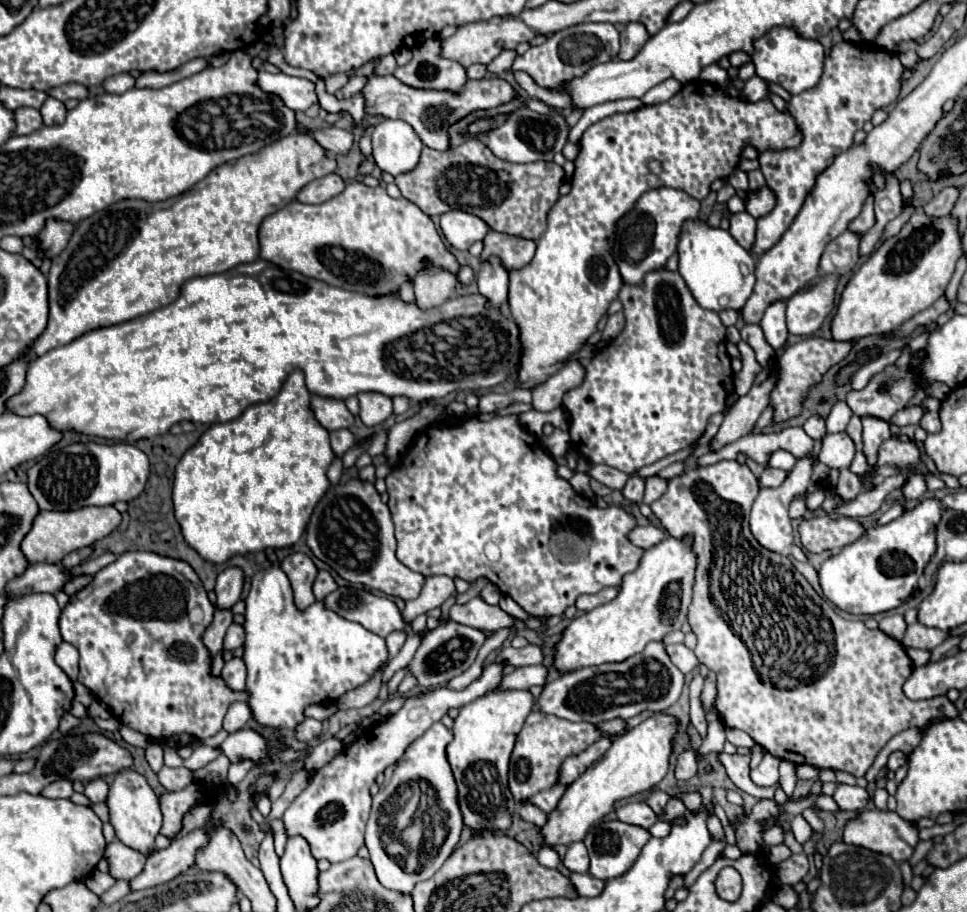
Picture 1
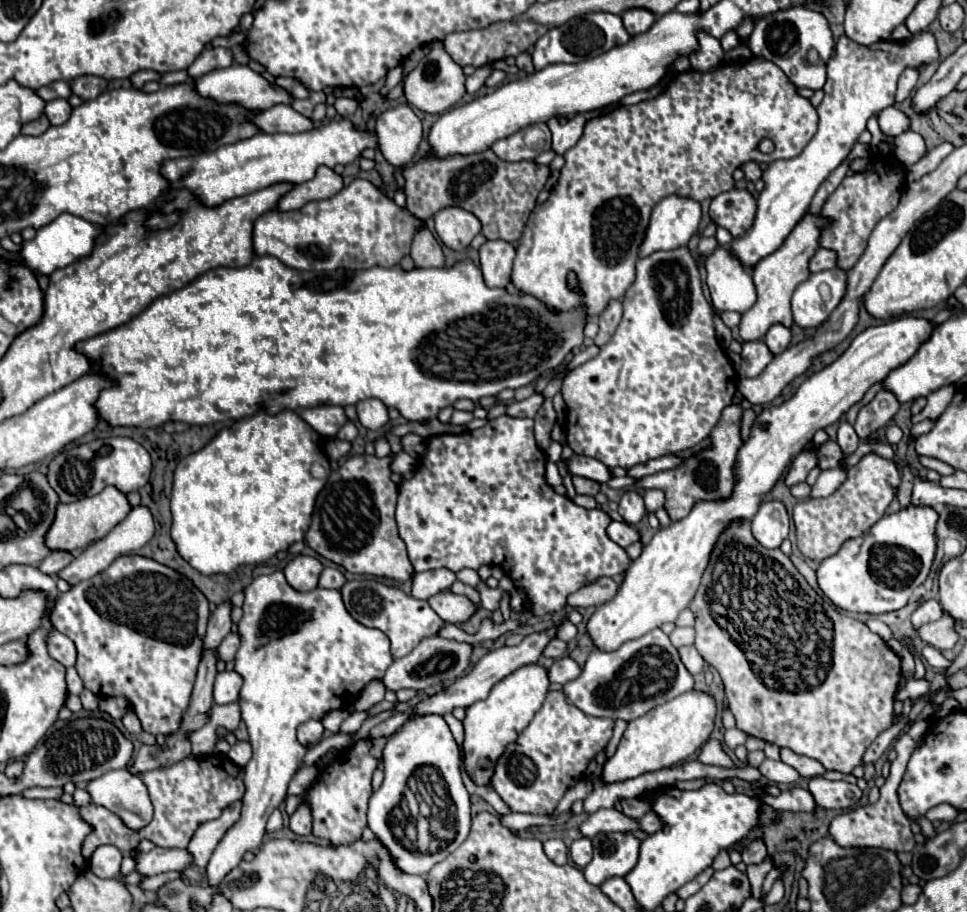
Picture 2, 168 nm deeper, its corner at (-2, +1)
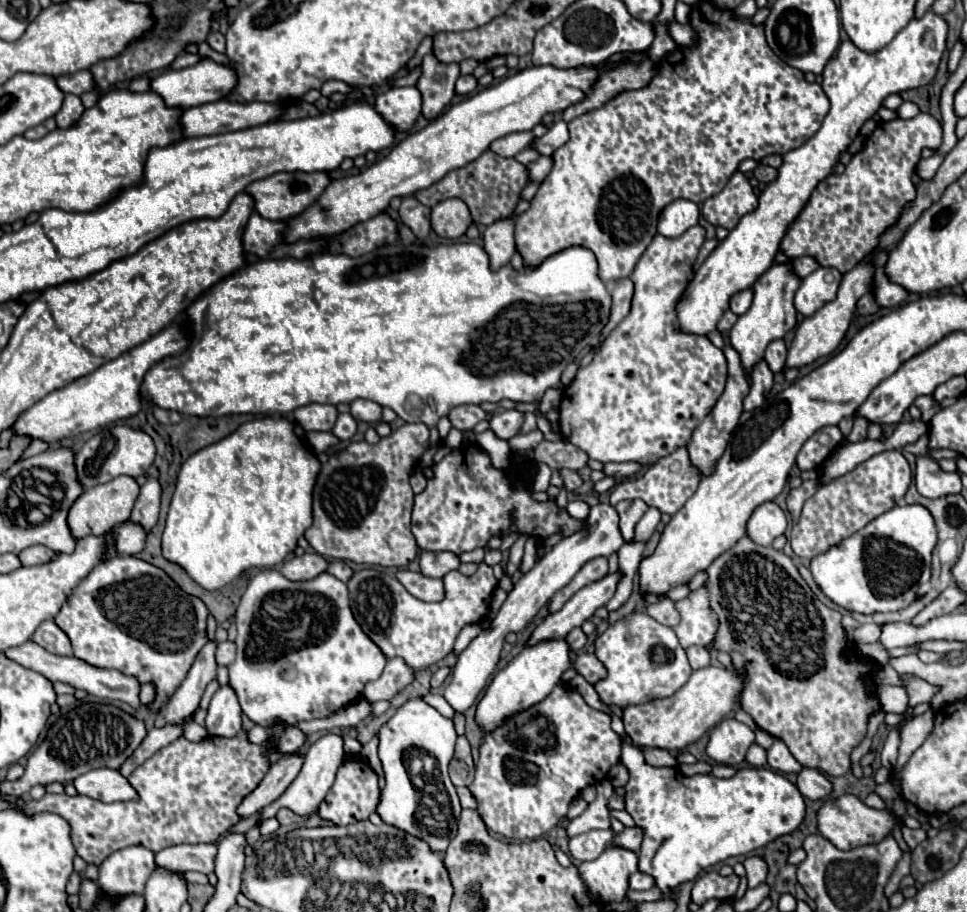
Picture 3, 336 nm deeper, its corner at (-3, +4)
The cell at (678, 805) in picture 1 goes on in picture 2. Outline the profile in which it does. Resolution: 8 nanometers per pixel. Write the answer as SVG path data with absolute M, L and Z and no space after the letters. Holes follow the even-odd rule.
M649 811L647 815L643 815L643 817L639 819L639 823L641 823L641 829L643 829L643 831L647 831L649 835L657 833L657 831L663 827L661 817L659 817L657 813L653 813L653 811Z

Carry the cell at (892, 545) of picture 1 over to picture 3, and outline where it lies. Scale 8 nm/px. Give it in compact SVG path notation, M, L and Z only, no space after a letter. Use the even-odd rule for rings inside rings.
M920 504L894 506L866 528L828 548L810 562L818 588L834 604L860 614L902 610L918 598L922 582L930 582L930 558L938 540L930 512Z

